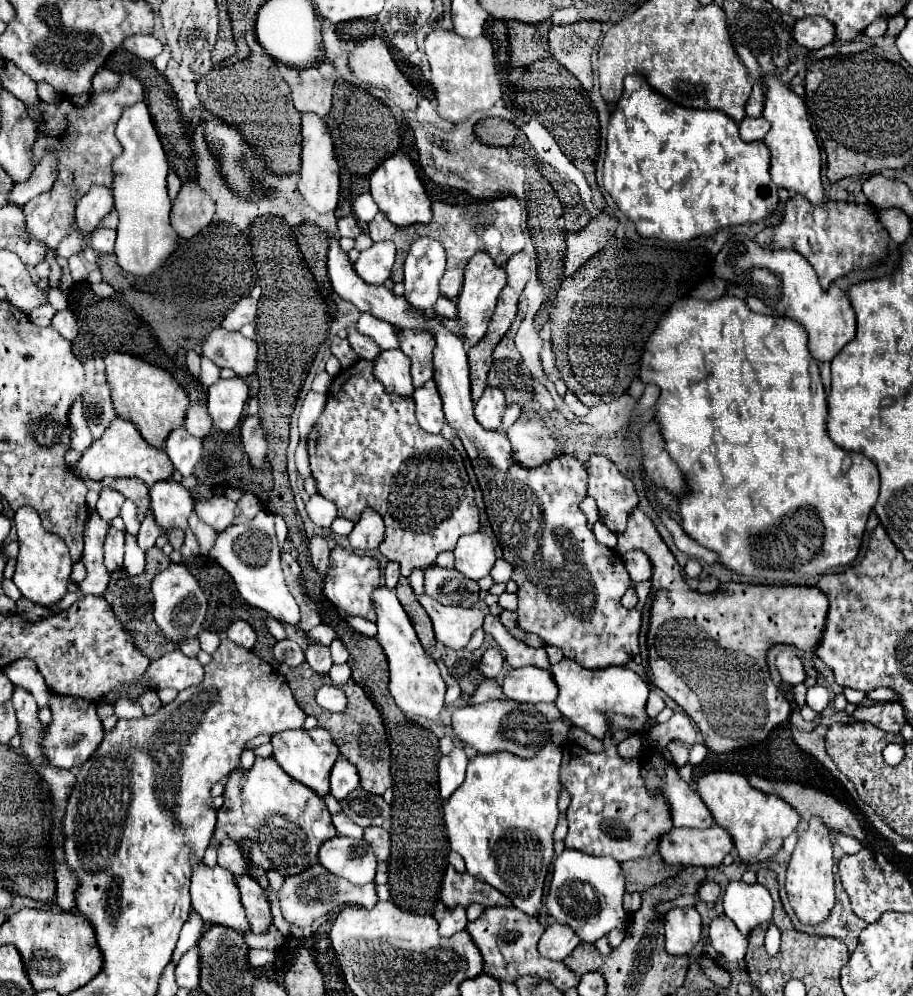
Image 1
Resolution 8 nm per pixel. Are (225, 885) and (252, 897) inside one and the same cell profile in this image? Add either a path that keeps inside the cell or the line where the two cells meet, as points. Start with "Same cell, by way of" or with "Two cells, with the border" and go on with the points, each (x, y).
Two cells, with the border (237, 877), (236, 880), (237, 885), (239, 886), (239, 893), (243, 902), (243, 907), (245, 908), (247, 919), (249, 920), (249, 931)

